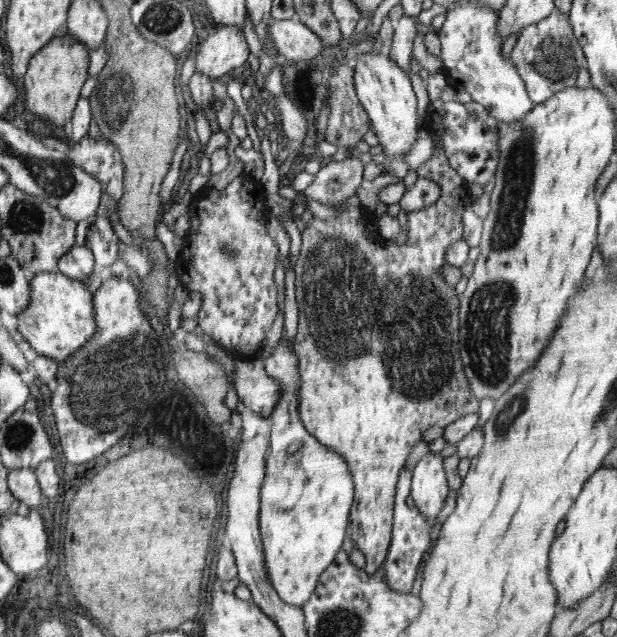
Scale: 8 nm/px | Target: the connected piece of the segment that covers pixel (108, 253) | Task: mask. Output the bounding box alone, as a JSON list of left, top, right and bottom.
[77,216,120,274]

